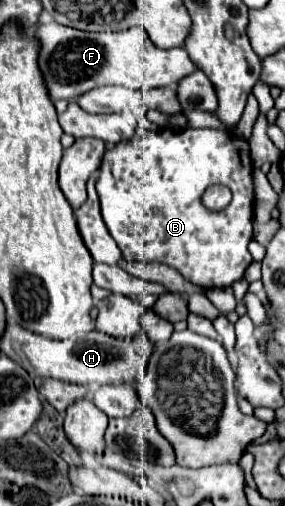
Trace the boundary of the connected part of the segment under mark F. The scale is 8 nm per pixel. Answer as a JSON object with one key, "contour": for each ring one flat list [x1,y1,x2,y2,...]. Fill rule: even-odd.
{"contour":[[49,23,49,25,39,25,35,29,35,35,41,41,41,55,39,55,39,67,43,71,49,95,53,101,57,99,69,99,73,101,75,97,101,87,101,85,123,85,129,89,136,89,135,93,127,93,127,107,121,113,136,113,141,110,141,104,138,102,140,98,140,89,143,87,175,87,179,79,183,79,185,75,195,71,193,61,189,59,185,49,159,49,151,43,147,31,143,31,143,27,131,27,129,31,119,31,119,33,87,33,87,31,79,31,73,27,65,27,59,23]]}

